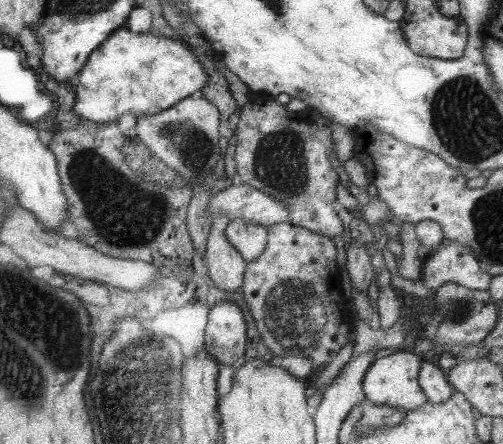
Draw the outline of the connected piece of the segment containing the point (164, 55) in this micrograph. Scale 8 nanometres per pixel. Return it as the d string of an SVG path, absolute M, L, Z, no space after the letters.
M121 27L89 57L79 78L75 81L77 86L74 112L77 112L77 116L98 124L118 120L125 113L133 115L136 119L141 116L151 116L167 110L184 98L198 95L207 81L208 75L201 68L200 62L197 62L191 47L185 47L183 43L173 38L149 33L133 34L132 31Z

